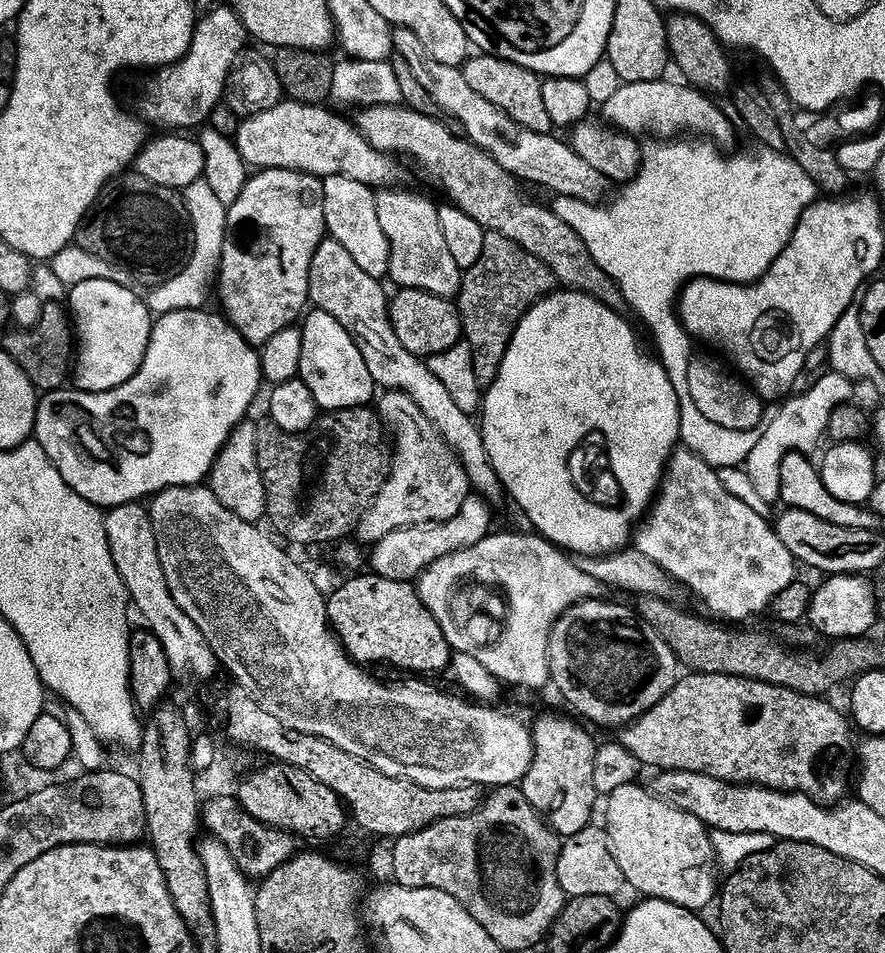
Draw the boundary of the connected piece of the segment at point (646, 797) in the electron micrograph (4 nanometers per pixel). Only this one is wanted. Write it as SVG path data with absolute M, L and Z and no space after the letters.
M633 782L618 786L618 790L607 793L606 796L608 809L604 812L603 823L606 825L612 853L623 872L625 883L638 890L639 895L674 902L683 908L701 910L711 900L713 903L718 892L718 865L709 840L709 829L694 814L683 812L681 808L660 799L647 787L639 788L638 785L639 783Z

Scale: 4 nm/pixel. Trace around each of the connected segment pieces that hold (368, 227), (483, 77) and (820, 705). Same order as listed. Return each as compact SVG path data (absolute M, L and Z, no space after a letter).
M326 176L323 177L323 182L324 226L327 235L342 242L350 258L354 258L354 262L358 262L358 267L366 270L366 274L377 278L387 277L390 246L378 223L376 192L369 185L345 176Z
M472 54L462 65L466 83L478 90L486 102L492 102L496 108L502 109L514 122L535 132L551 133L554 125L550 114L546 114L546 106L542 103L541 77L528 68L518 66L514 62L506 62L497 56Z
M689 671L681 675L676 685L650 706L650 710L619 729L618 743L626 746L645 769L690 770L730 784L760 784L763 788L777 788L780 792L801 792L817 802L836 802L845 795L848 775L854 772L853 729L849 717L845 713L844 717L826 699L768 681L726 673Z

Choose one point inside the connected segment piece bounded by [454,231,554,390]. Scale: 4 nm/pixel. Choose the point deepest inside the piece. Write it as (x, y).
(495, 293)

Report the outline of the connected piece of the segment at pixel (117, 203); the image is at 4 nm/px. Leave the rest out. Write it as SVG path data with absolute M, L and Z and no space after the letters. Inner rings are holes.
M124 174L113 179L100 193L86 219L76 229L74 240L82 250L138 274L144 286L155 286L184 271L192 253L192 223L184 197L177 189L158 186L158 182L150 182L135 174Z

